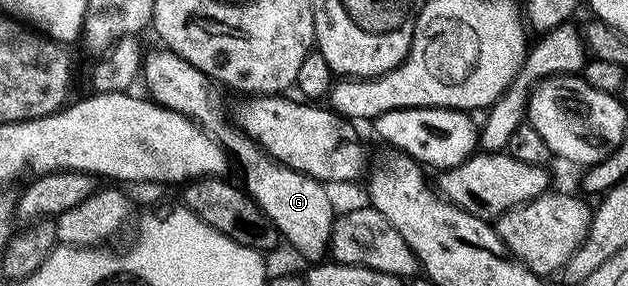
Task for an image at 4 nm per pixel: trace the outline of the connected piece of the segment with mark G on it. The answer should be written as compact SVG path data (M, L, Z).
M158 47L155 53L147 52L142 62L140 77L143 82L146 80L145 92L153 100L180 115L191 117L199 127L221 143L222 148L237 164L238 161L242 164L241 184L250 194L250 198L262 208L264 215L272 219L285 244L287 241L306 263L321 262L329 254L336 208L334 209L334 201L326 190L329 188L323 182L281 165L248 134L231 122L230 126L226 122L226 109L222 106L222 97L214 90L217 89L215 82L184 59L180 59L180 55L170 52L165 47Z

